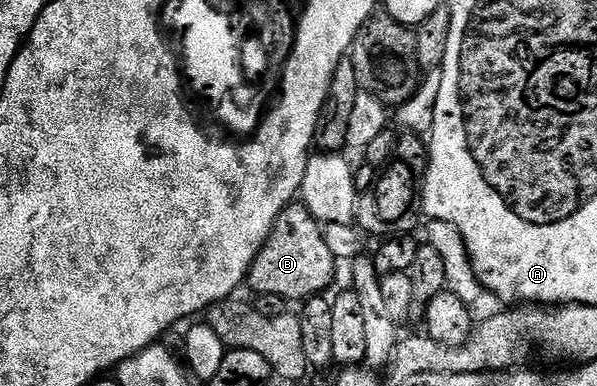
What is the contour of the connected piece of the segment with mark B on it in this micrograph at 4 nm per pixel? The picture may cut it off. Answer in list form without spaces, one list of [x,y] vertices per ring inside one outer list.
[[[292,202],[288,204],[285,210],[275,220],[273,230],[269,238],[261,246],[257,258],[253,262],[251,271],[247,274],[246,283],[251,284],[252,293],[264,296],[265,294],[277,294],[289,302],[302,302],[311,296],[317,296],[326,293],[327,287],[335,280],[335,267],[337,261],[333,250],[329,250],[329,245],[325,243],[325,234],[323,225],[308,210],[302,202]]]

